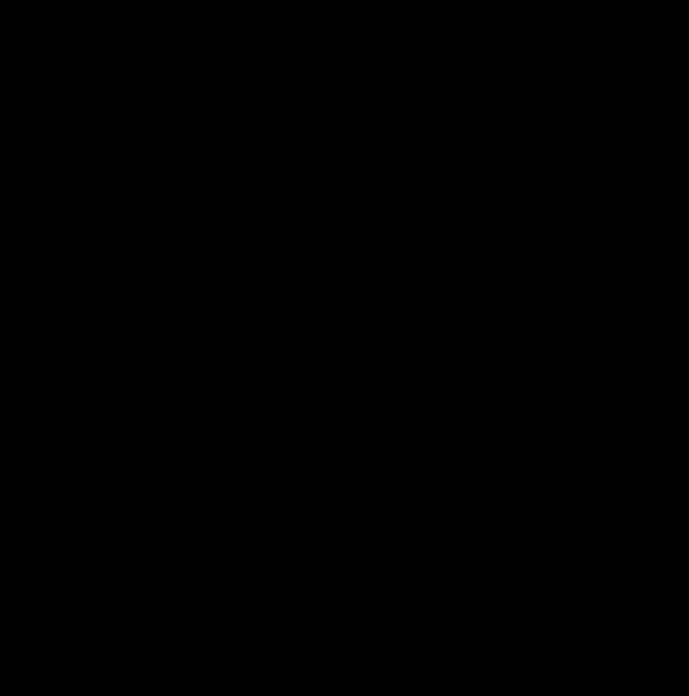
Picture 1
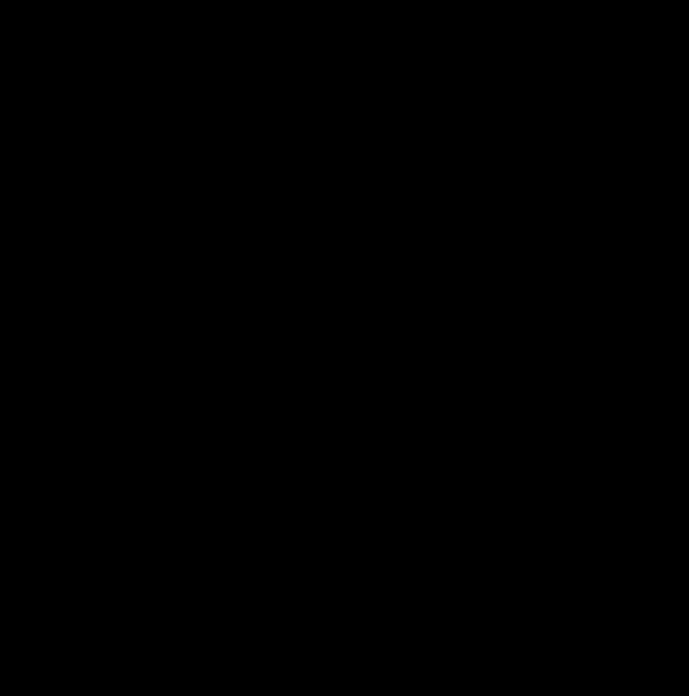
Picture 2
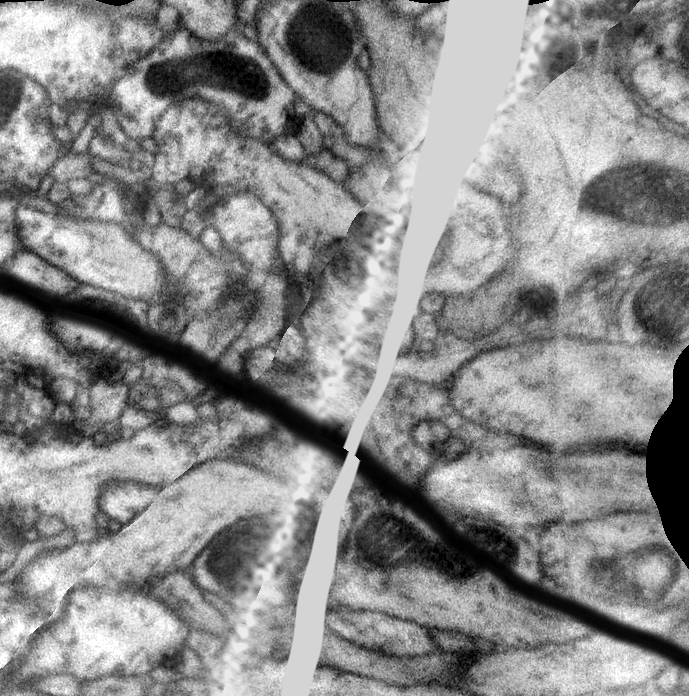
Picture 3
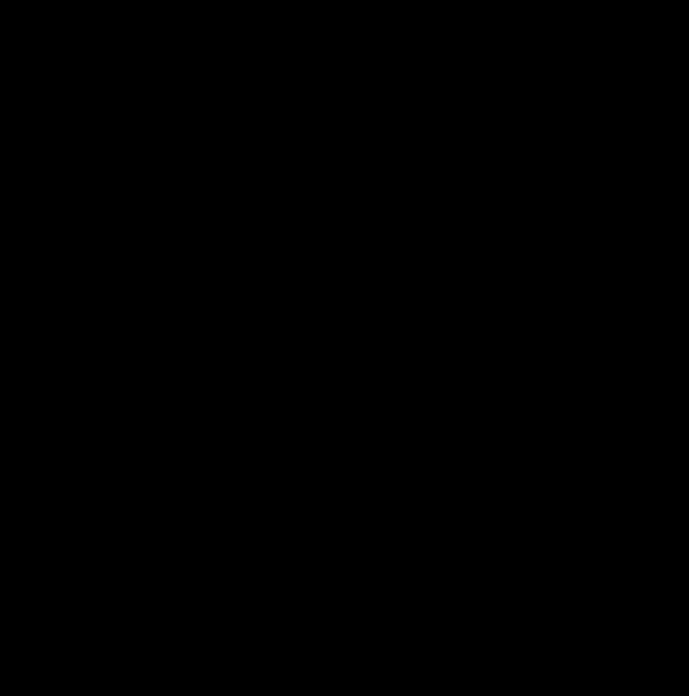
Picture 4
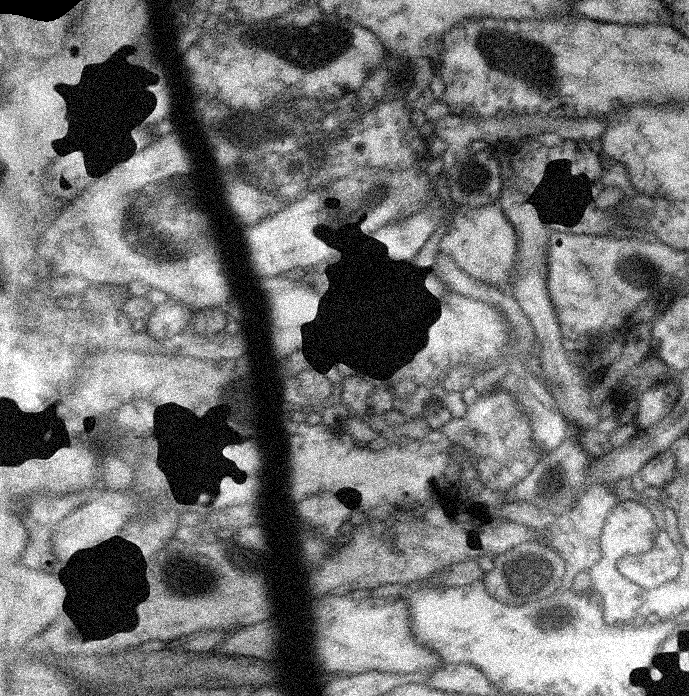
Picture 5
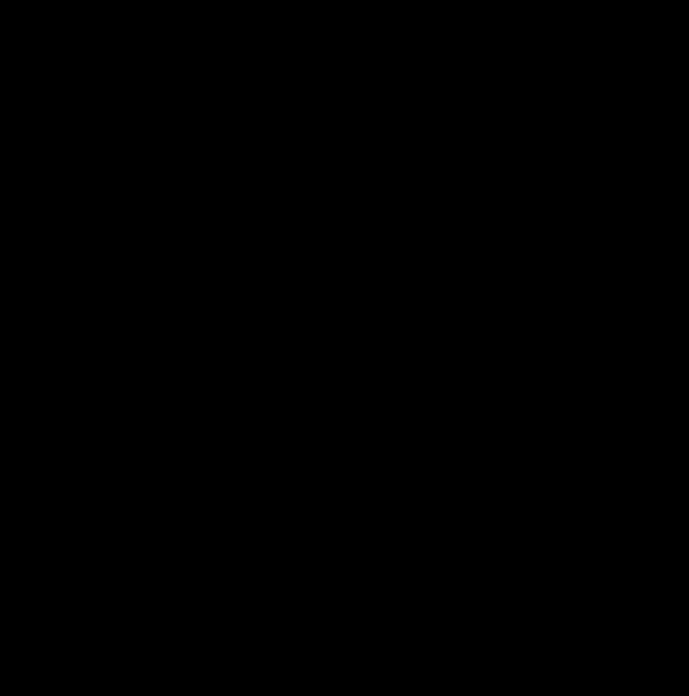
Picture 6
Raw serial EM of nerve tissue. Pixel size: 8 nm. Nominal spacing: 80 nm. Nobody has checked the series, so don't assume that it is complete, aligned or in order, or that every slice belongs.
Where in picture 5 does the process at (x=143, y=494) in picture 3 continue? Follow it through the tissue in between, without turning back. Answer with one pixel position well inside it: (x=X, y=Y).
(x=328, y=512)

